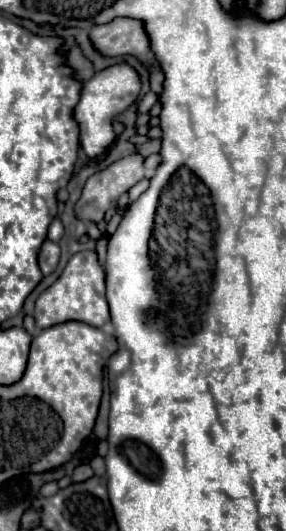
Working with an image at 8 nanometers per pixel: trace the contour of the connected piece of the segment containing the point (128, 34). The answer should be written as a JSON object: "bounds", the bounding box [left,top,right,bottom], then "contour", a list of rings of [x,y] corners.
{"bounds":[91,18,151,64],"contour":[[[113,18],[107,24],[97,24],[91,28],[91,40],[95,48],[105,56],[135,54],[143,64],[149,64],[151,42],[141,20]]]}

